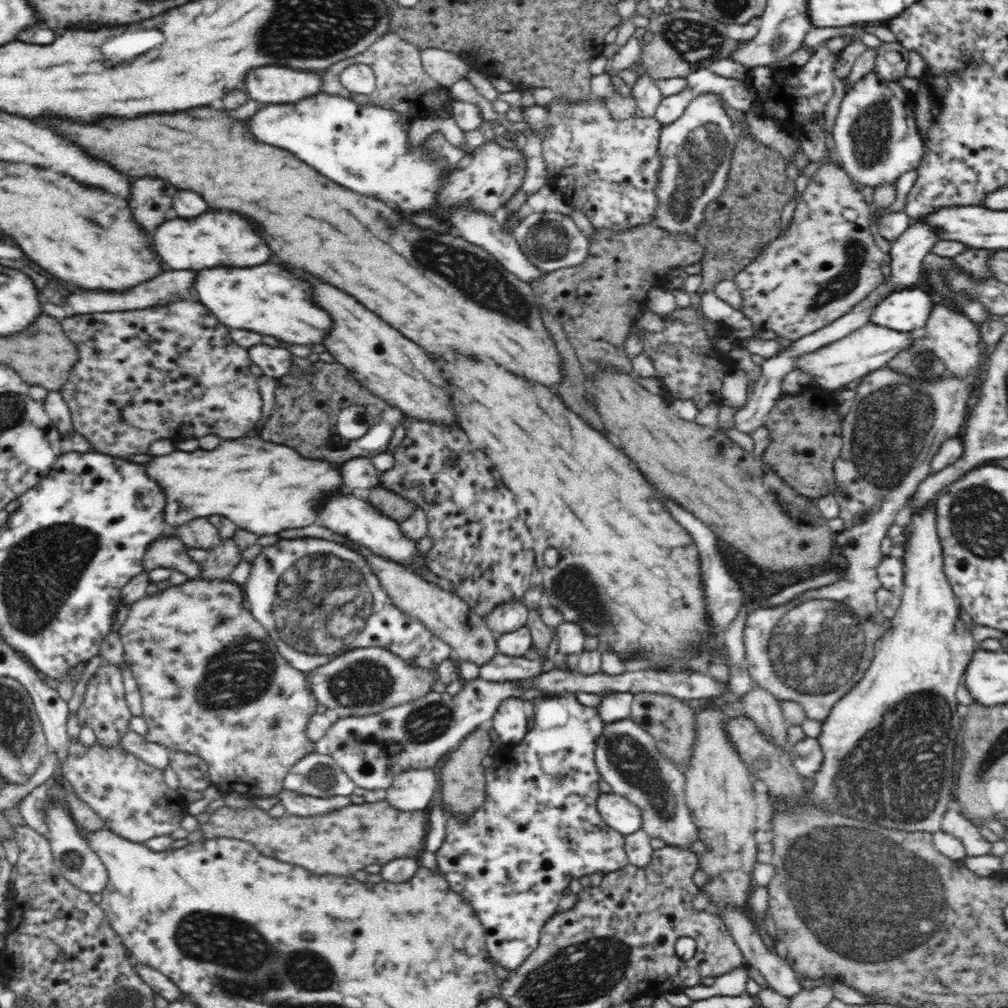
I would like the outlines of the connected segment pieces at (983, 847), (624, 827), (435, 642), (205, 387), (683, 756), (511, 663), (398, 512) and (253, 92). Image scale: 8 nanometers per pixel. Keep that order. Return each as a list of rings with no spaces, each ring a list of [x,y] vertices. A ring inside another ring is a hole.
[[[948,809],[944,813],[941,831],[956,837],[964,845],[968,856],[988,855],[992,848],[992,843],[982,837],[979,827],[956,810]]]
[[[602,793],[596,800],[596,806],[602,820],[611,828],[621,832],[625,836],[634,834],[642,829],[642,815],[640,809],[626,797],[613,793]]]
[[[314,537],[281,538],[274,546],[264,546],[251,564],[252,571],[242,587],[245,608],[268,631],[282,658],[300,672],[308,674],[308,670],[330,662],[330,658],[346,654],[346,644],[350,644],[350,648],[383,646],[402,660],[432,671],[436,671],[441,662],[453,657],[450,645],[434,637],[418,618],[410,617],[394,605],[367,560],[348,547]]]
[[[180,298],[166,306],[152,306],[145,309],[94,312],[94,314],[69,313],[68,317],[60,319],[59,322],[64,333],[76,345],[76,350],[79,353],[79,360],[71,365],[70,376],[59,392],[70,407],[74,431],[90,441],[90,445],[98,453],[113,457],[148,454],[148,447],[155,440],[169,439],[178,442],[182,439],[200,438],[207,434],[216,434],[222,440],[242,438],[246,437],[250,430],[254,430],[258,421],[261,420],[262,397],[258,390],[257,377],[250,371],[253,362],[249,352],[231,340],[229,327],[223,325],[215,314],[210,314],[210,310],[206,310],[206,306],[202,306],[196,301]]]
[[[641,693],[634,695],[631,709],[631,718],[654,737],[656,746],[661,753],[674,764],[680,765],[684,771],[685,766],[692,756],[694,746],[694,711],[684,701],[674,696]]]
[[[496,652],[494,658],[478,668],[478,676],[488,682],[534,678],[542,668],[541,657],[528,660],[526,657],[510,656]]]
[[[380,486],[369,489],[363,495],[374,508],[398,523],[417,514],[415,504],[412,501]]]
[[[264,66],[250,70],[242,86],[250,99],[261,104],[296,103],[320,92],[322,73],[322,70],[312,73],[289,66]]]

